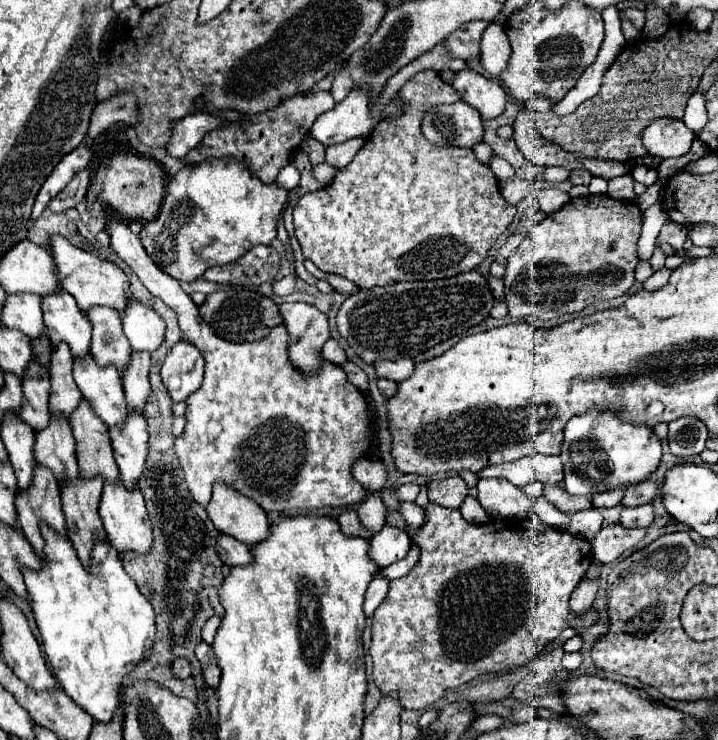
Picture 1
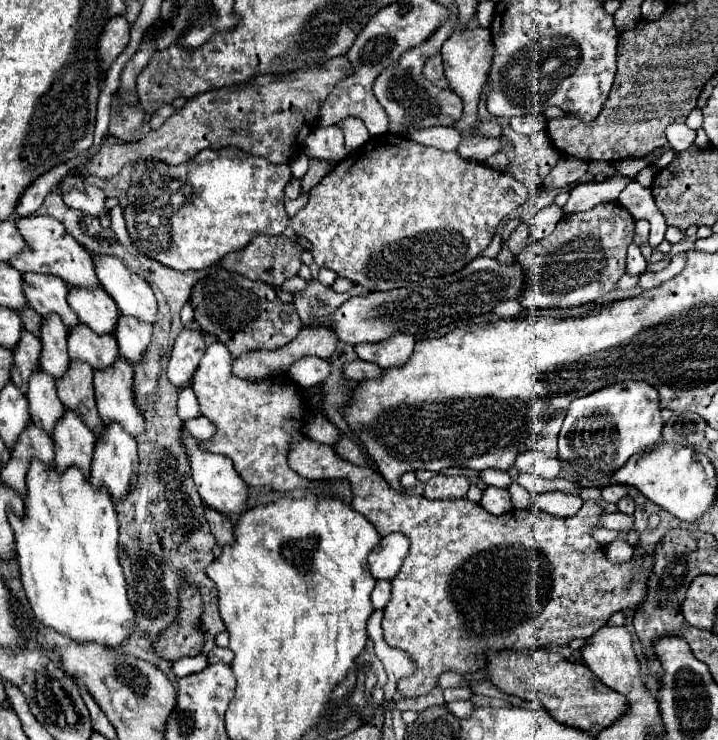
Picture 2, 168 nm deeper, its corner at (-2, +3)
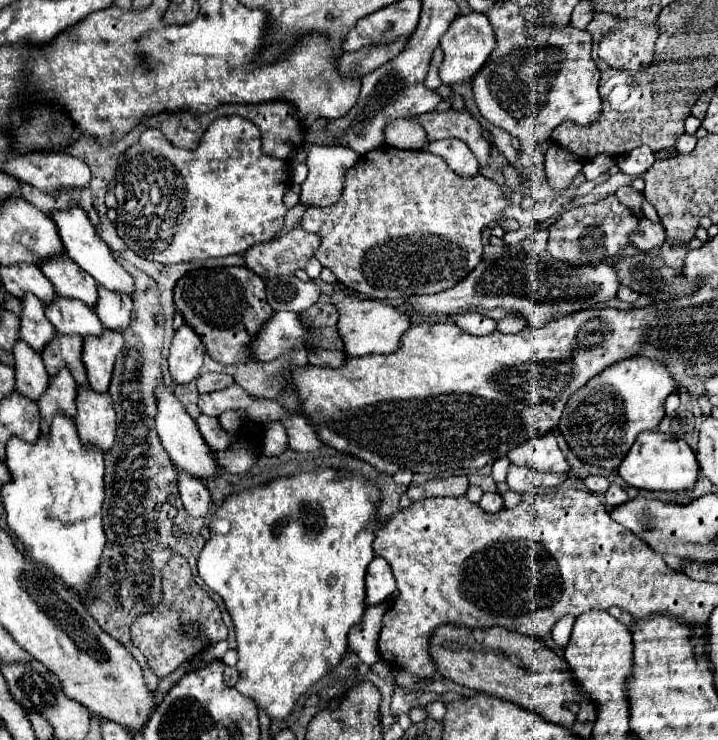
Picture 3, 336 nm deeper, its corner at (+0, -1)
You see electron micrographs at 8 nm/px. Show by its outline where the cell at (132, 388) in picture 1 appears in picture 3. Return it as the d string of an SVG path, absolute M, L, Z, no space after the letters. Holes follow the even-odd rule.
M104 287L98 289L98 303L96 303L96 315L104 323L106 329L110 331L120 331L124 333L130 327L130 317L132 317L132 299L120 293L106 291Z

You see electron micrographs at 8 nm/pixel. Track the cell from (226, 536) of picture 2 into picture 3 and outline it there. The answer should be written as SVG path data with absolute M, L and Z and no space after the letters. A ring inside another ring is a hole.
M178 471L178 481L180 481L180 497L184 503L184 509L192 517L208 515L212 509L212 499L208 489L204 485L198 485L198 479L190 477L184 471Z

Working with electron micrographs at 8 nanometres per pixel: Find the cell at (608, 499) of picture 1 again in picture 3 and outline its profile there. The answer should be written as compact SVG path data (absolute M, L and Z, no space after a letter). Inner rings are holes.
M644 433L638 435L632 451L624 457L624 463L618 467L620 477L626 485L644 489L644 491L670 491L670 493L684 493L692 491L698 483L700 465L694 451L688 447L686 441L680 439L662 439L662 433Z

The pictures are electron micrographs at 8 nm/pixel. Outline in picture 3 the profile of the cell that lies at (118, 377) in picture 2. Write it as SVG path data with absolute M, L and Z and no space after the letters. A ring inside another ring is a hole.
M104 331L102 337L84 339L84 365L88 373L88 383L96 393L108 393L114 361L118 351L124 347L124 337L116 331Z

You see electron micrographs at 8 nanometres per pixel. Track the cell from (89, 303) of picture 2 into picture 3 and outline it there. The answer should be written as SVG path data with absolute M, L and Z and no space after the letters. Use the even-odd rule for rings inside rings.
M70 257L48 259L40 263L42 273L52 281L56 293L66 299L78 299L90 309L98 303L98 285L92 275L82 271Z

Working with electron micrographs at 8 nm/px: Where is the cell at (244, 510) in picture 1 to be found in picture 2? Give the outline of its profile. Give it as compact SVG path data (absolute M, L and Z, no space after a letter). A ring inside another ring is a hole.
M184 425L180 429L180 439L182 439L182 447L188 455L188 463L190 463L190 469L192 469L192 479L194 479L194 485L196 485L202 501L208 507L212 507L220 513L226 513L226 515L244 513L246 511L246 491L248 491L248 487L242 483L242 479L238 479L238 473L232 467L232 459L228 459L226 455L216 455L216 453L210 453L206 449L202 449L202 441L194 439L186 431Z

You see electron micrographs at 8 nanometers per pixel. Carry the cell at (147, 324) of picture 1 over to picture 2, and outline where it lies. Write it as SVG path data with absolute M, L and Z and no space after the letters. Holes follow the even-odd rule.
M90 253L92 259L94 259L94 269L96 269L96 277L100 281L100 285L104 287L104 291L116 301L118 309L124 313L124 315L132 315L140 321L146 321L146 323L154 323L154 313L156 313L156 297L150 289L150 285L140 277L136 275L124 261L120 261L118 257L114 255L94 255Z

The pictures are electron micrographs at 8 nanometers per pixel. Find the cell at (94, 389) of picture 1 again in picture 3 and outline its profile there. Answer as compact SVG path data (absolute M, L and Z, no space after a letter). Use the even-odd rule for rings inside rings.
M58 297L50 305L46 305L46 315L60 335L78 335L86 339L100 337L104 333L104 327L96 313L76 299Z

